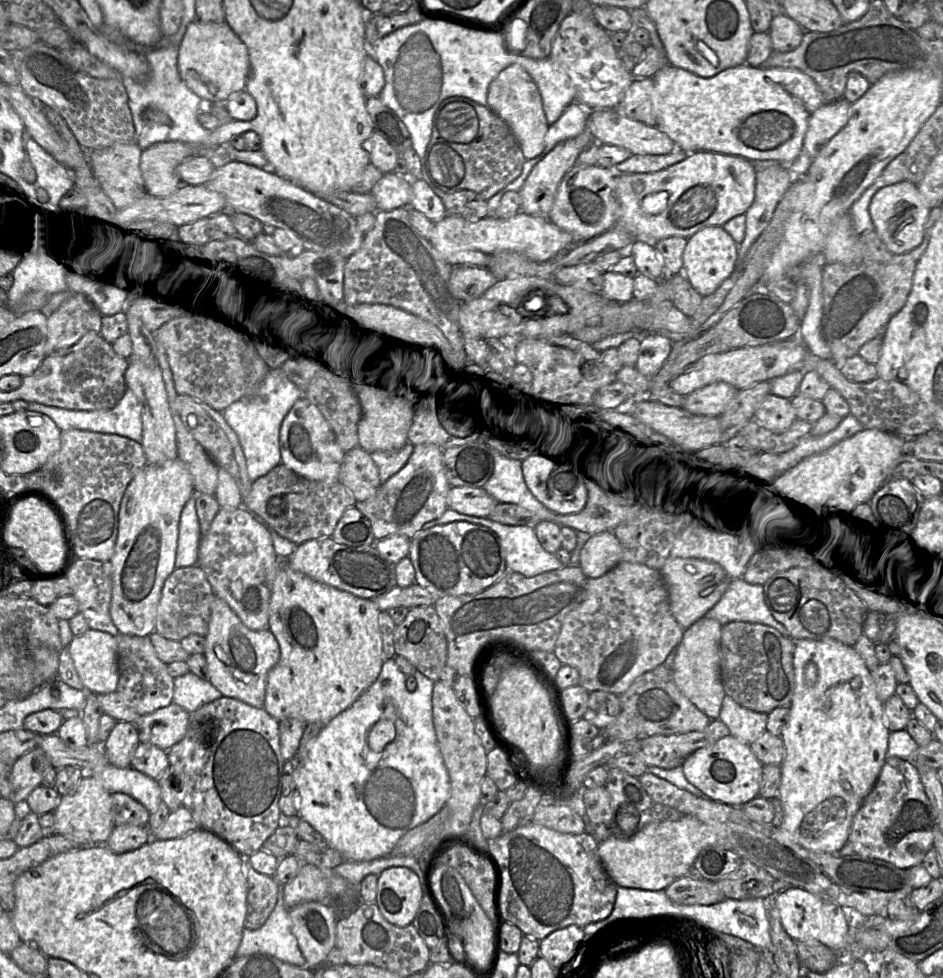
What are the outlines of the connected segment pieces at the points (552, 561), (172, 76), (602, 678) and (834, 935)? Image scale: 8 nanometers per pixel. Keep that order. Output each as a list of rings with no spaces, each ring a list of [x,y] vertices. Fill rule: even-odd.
[[[447,509],[444,514],[433,521],[423,525],[422,530],[432,528],[437,525],[445,525],[452,522],[464,521],[473,524],[482,525],[494,531],[500,538],[501,546],[504,551],[507,571],[513,571],[524,575],[525,577],[534,577],[539,574],[561,569],[564,565],[558,560],[555,554],[547,552],[540,544],[534,528],[530,526],[511,526],[495,522],[488,517],[480,518],[470,515],[460,514],[452,509]]]
[[[182,40],[179,42],[179,45],[166,44],[163,42],[155,47],[142,50],[137,49],[145,56],[150,65],[150,73],[147,79],[144,81],[135,81],[130,77],[120,77],[128,94],[129,106],[137,131],[137,143],[142,151],[159,142],[181,141],[191,144],[199,144],[208,135],[208,130],[203,128],[197,120],[197,115],[201,112],[201,109],[204,106],[203,99],[187,87],[185,82],[181,79],[178,71],[178,55],[181,42]],[[151,107],[157,107],[166,112],[170,118],[170,124],[161,125],[145,122],[143,114]]]
[[[621,561],[606,574],[588,578],[584,599],[564,618],[554,653],[562,665],[578,670],[580,685],[588,692],[623,694],[642,674],[662,665],[680,643],[684,629],[671,613],[660,570]]]
[[[791,888],[778,895],[775,905],[784,930],[795,941],[817,940],[831,950],[843,947],[849,932],[845,911],[839,904],[802,888]]]

